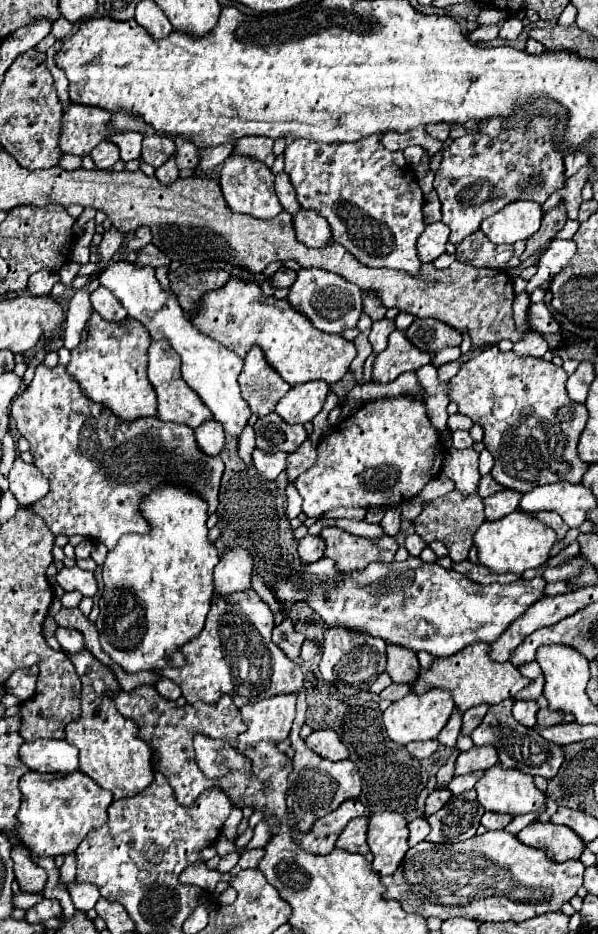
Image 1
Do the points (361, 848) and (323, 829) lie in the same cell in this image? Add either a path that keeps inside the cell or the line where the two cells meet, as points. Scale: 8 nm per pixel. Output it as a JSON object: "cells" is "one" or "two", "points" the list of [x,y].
{"cells":"two","points":[[335,847],[338,836],[350,820],[357,817],[370,816]]}

